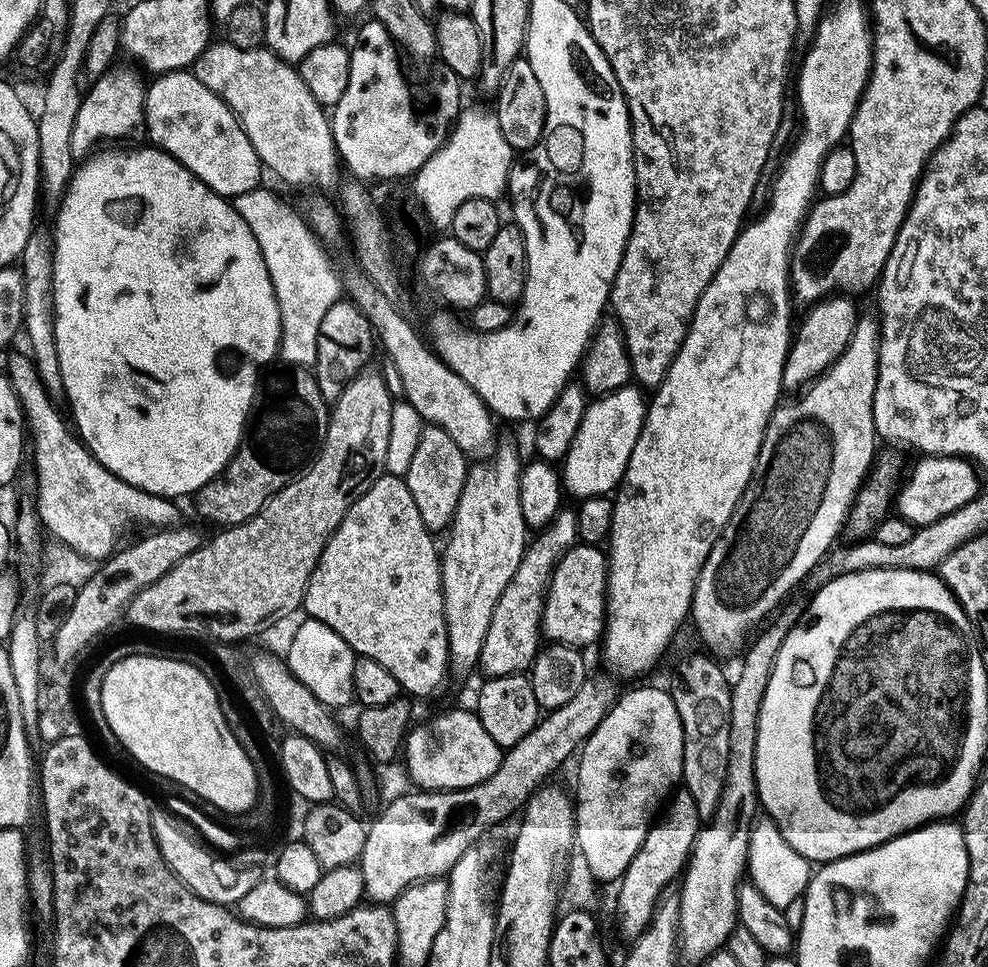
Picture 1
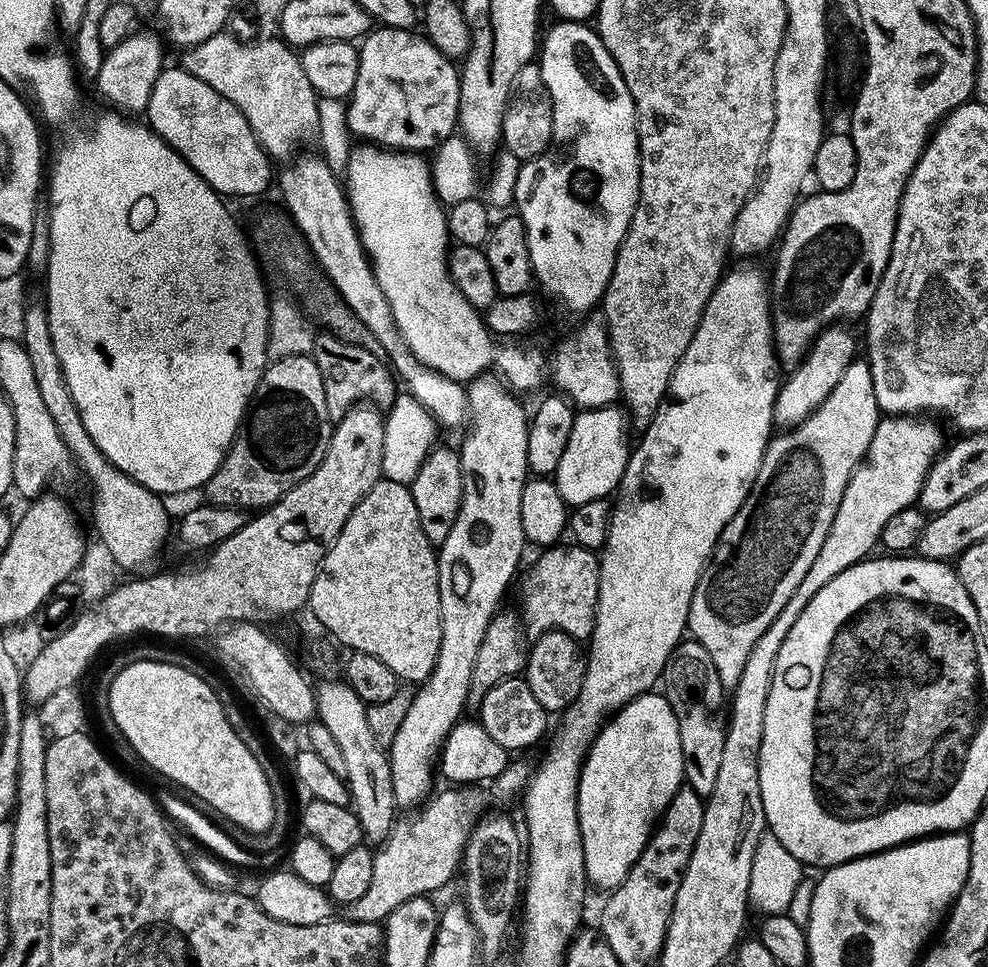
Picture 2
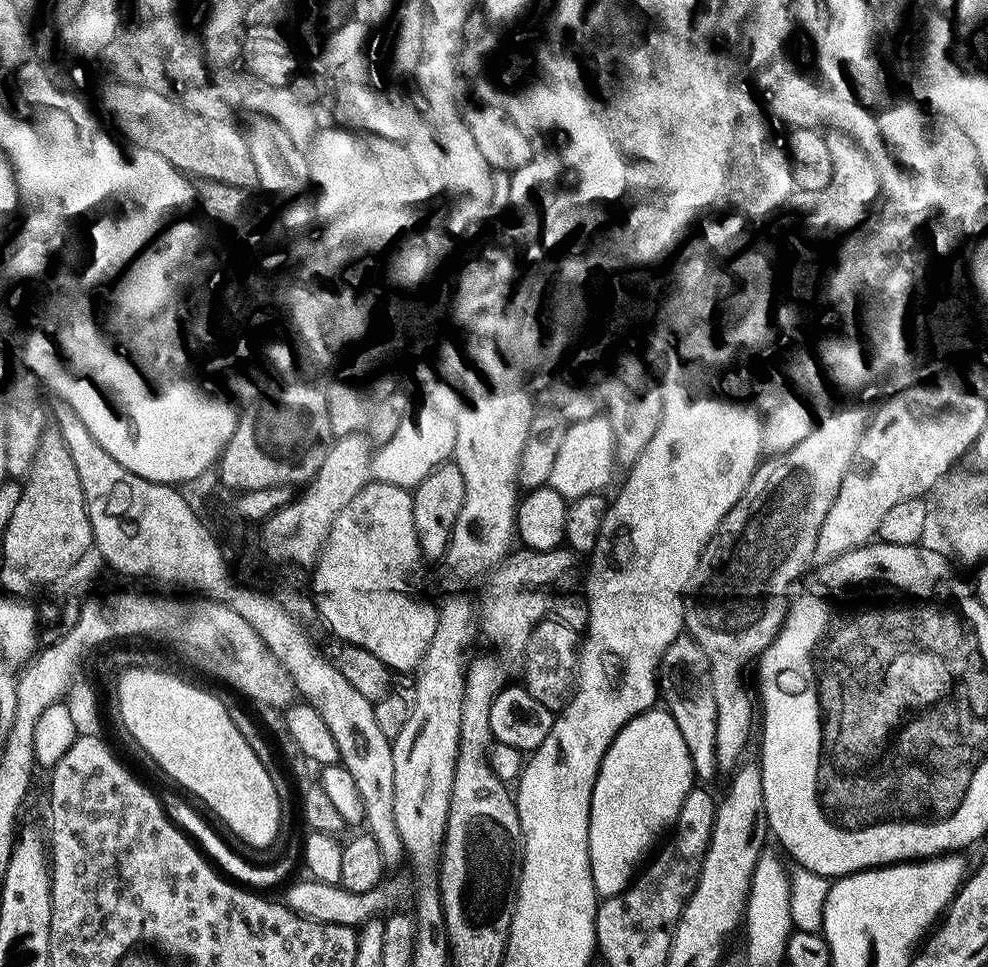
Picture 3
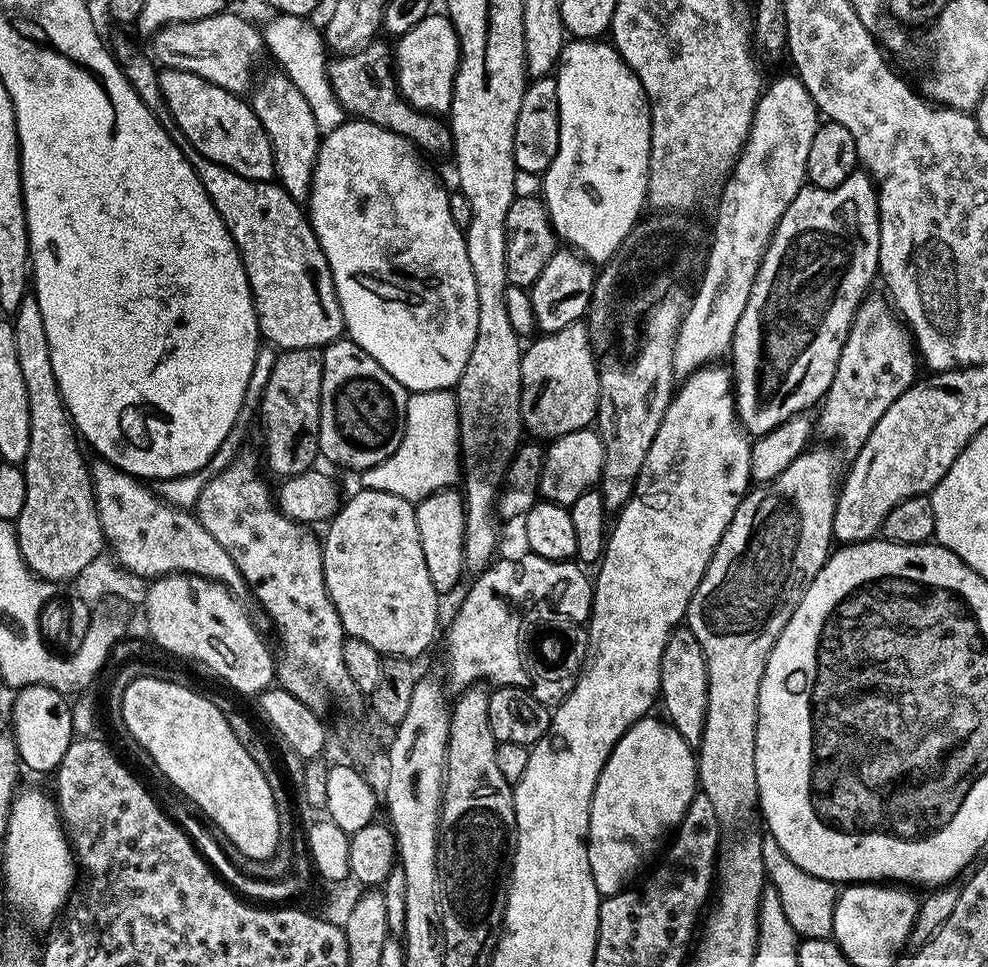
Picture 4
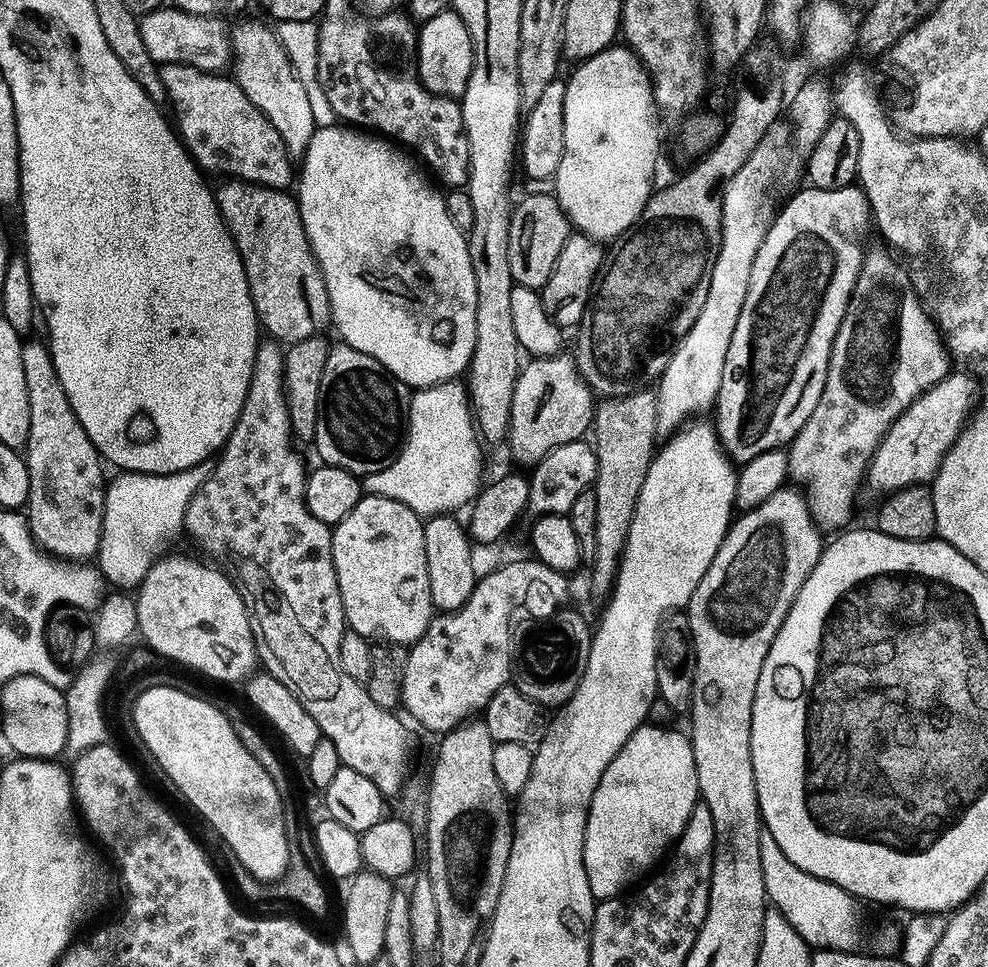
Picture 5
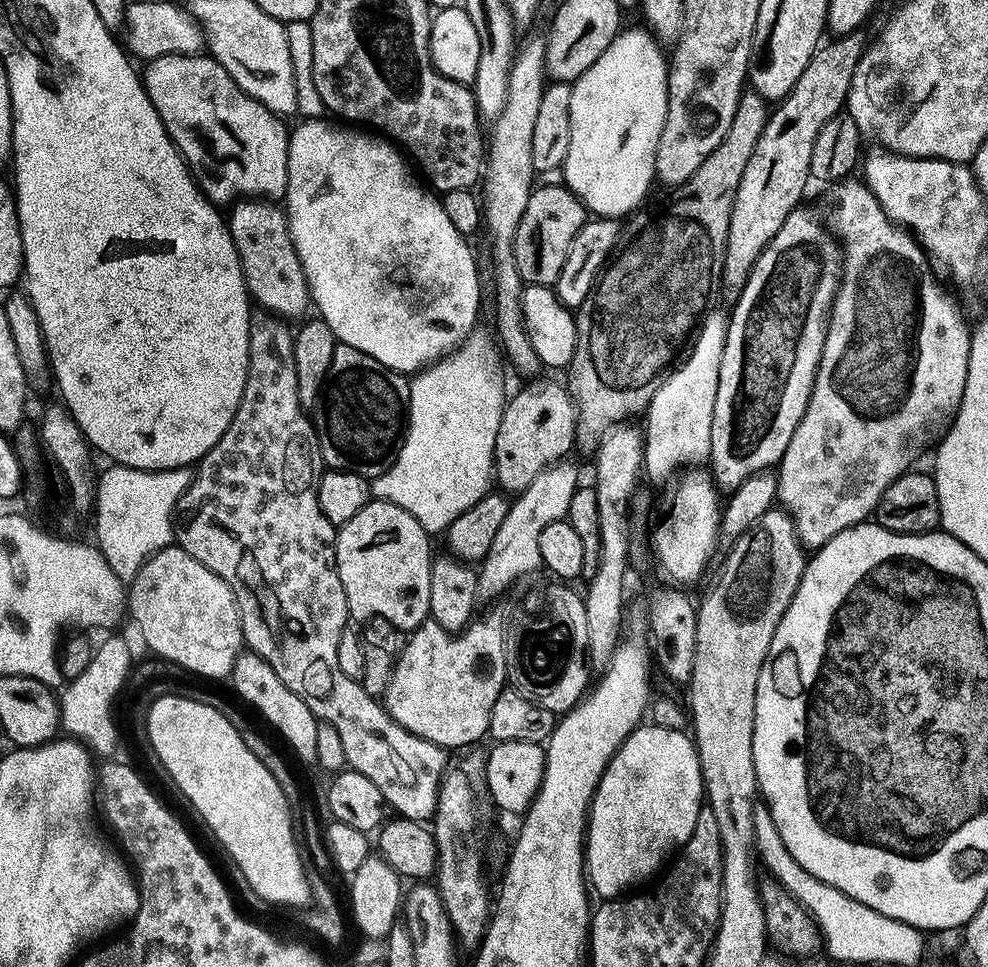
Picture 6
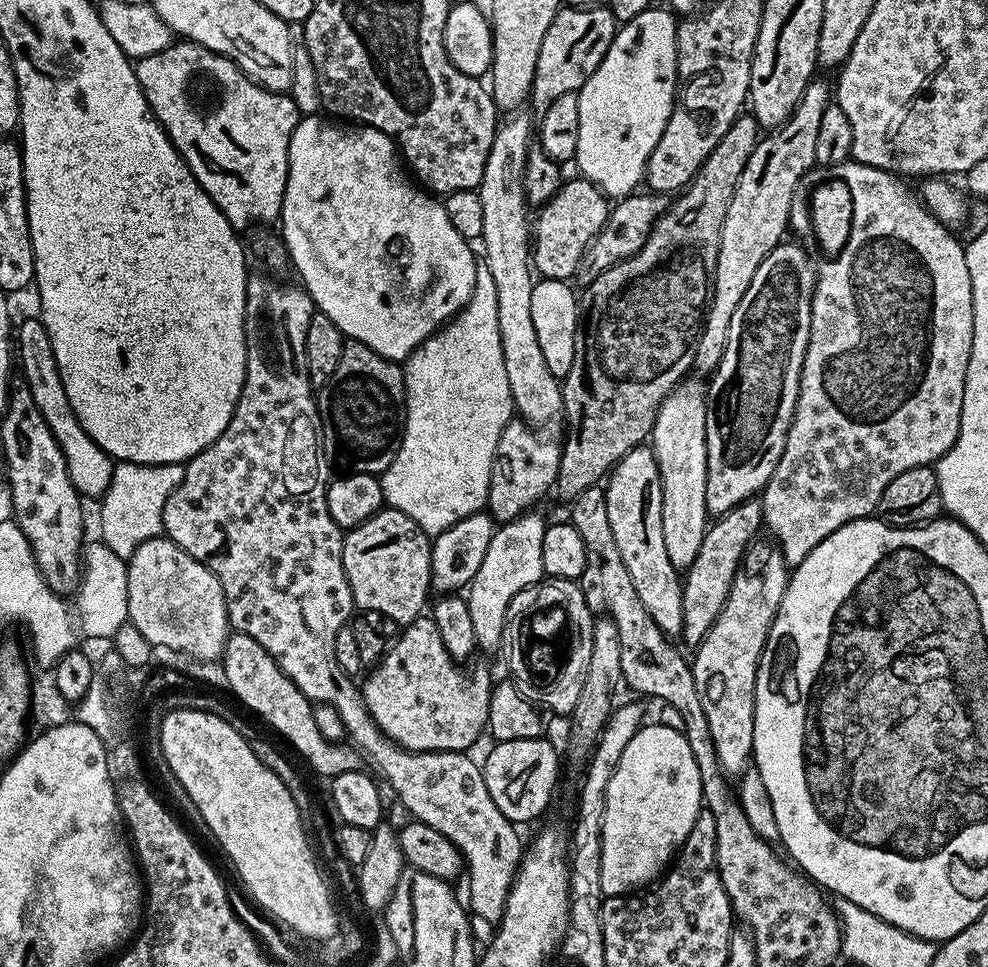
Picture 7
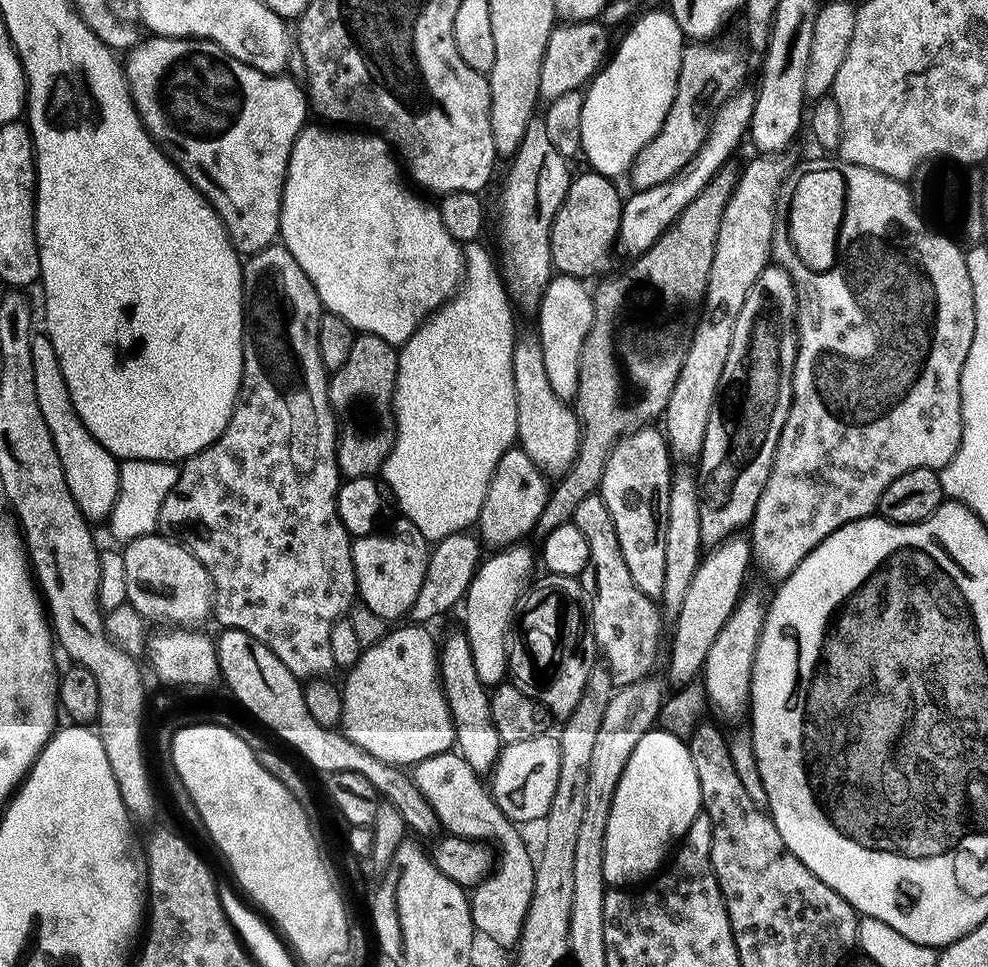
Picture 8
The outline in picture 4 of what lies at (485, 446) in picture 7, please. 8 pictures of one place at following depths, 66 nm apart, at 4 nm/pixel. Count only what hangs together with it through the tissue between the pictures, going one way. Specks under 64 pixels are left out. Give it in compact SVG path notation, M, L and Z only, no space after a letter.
M448 390L414 392L408 398L404 437L398 450L378 466L363 469L359 473L359 487L382 490L386 494L398 494L407 500L419 502L430 494L451 489L460 472L460 413L455 395Z

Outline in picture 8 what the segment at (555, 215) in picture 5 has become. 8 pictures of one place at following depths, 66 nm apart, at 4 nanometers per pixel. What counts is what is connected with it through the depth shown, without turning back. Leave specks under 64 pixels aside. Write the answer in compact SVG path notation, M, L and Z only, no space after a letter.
M584 170L584 173L573 179L570 190L554 218L550 246L552 247L552 266L557 273L567 274L577 278L589 278L596 276L599 272L609 271L608 263L612 260L612 247L615 249L619 238L620 211L622 195L615 188L613 181L601 174L591 170Z

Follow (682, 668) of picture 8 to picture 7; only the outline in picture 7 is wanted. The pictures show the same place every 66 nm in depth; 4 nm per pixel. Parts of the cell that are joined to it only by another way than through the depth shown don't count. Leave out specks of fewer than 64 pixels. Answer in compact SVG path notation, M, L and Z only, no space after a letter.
M753 498L734 506L734 510L730 510L724 516L719 517L707 529L705 536L702 538L698 556L689 566L682 580L684 586L682 640L685 640L689 646L695 646L703 642L710 626L714 626L714 622L730 594L730 586L740 565L740 559L744 557L744 551L749 544L757 539L758 533L756 531L761 531L763 523L763 503L759 499Z

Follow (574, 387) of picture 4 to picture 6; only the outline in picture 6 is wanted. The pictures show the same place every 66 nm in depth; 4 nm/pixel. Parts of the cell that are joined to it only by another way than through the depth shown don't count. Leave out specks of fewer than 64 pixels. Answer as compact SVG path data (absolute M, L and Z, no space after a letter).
M533 379L521 392L511 393L510 399L504 405L502 422L498 426L498 438L494 442L492 466L494 480L499 491L504 494L522 493L538 474L555 464L563 461L568 456L568 451L573 451L576 442L576 407L567 387L556 380Z

